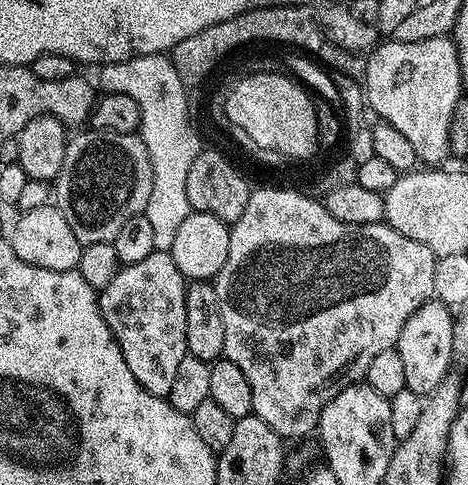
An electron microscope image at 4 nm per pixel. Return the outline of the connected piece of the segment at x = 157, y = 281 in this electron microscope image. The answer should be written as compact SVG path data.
M156 251L141 262L122 265L113 282L98 293L99 312L125 358L125 366L129 366L133 378L154 396L169 396L177 366L187 356L185 294L188 283L187 277L177 270L170 251Z

